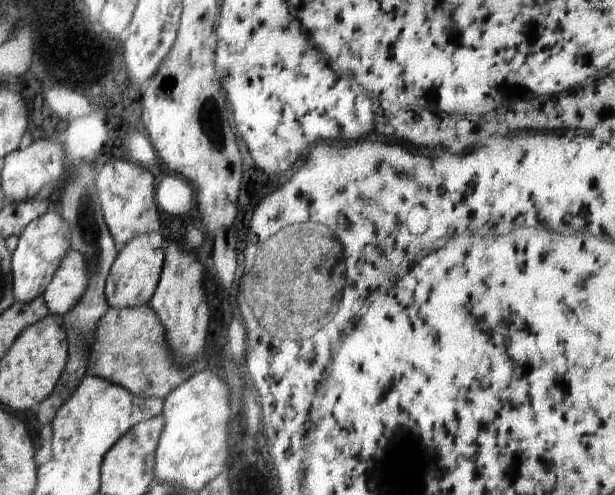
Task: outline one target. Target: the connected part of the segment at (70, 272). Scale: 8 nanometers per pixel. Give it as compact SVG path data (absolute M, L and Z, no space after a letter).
M67 249L53 279L42 294L50 314L66 315L87 289L87 267L81 253Z

